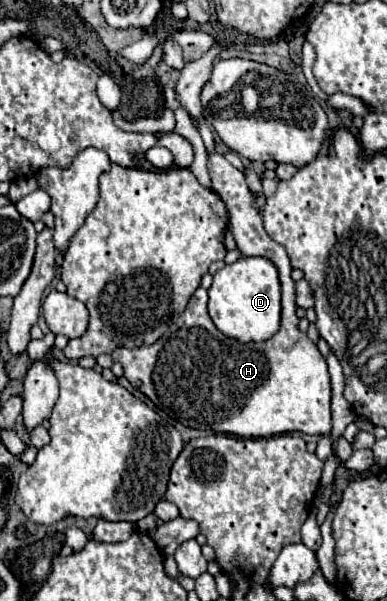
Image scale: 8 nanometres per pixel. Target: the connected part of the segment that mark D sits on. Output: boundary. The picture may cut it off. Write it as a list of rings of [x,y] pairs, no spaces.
[[[239,258],[213,276],[209,288],[209,316],[215,326],[239,342],[263,342],[279,330],[281,290],[275,264],[267,258]]]

